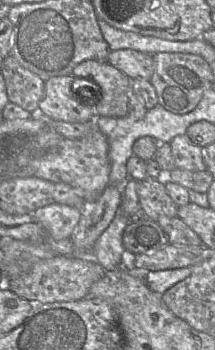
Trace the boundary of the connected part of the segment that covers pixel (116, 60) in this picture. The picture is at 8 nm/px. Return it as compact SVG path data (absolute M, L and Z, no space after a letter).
M133 49L112 50L107 62L130 79L150 80L154 71L152 55Z

